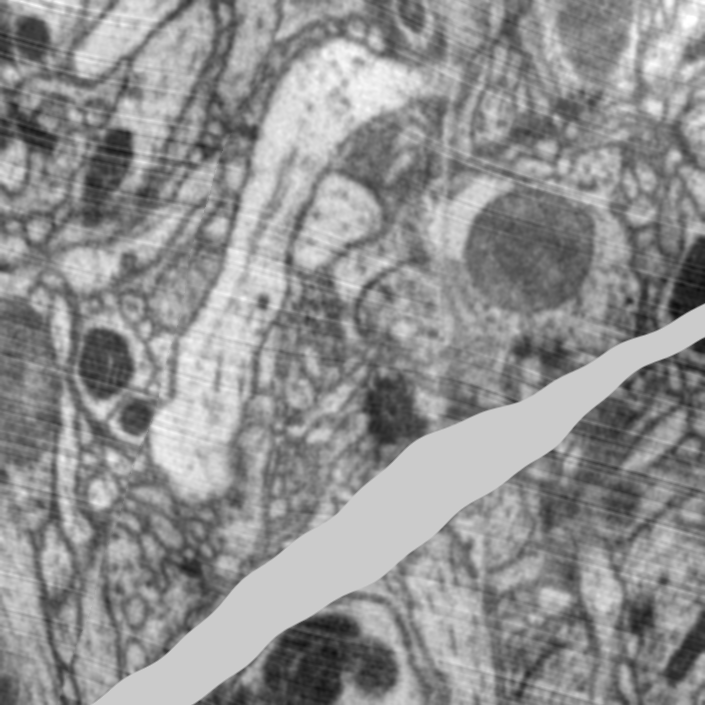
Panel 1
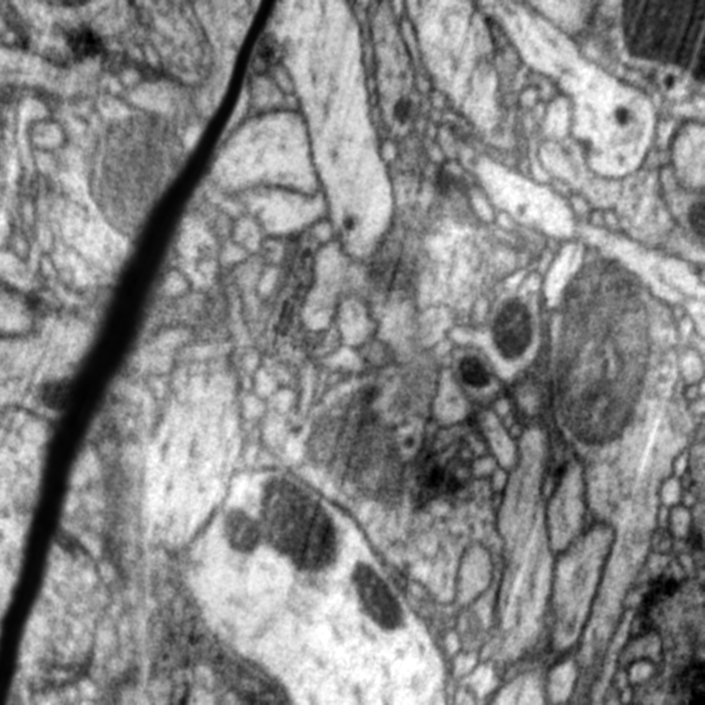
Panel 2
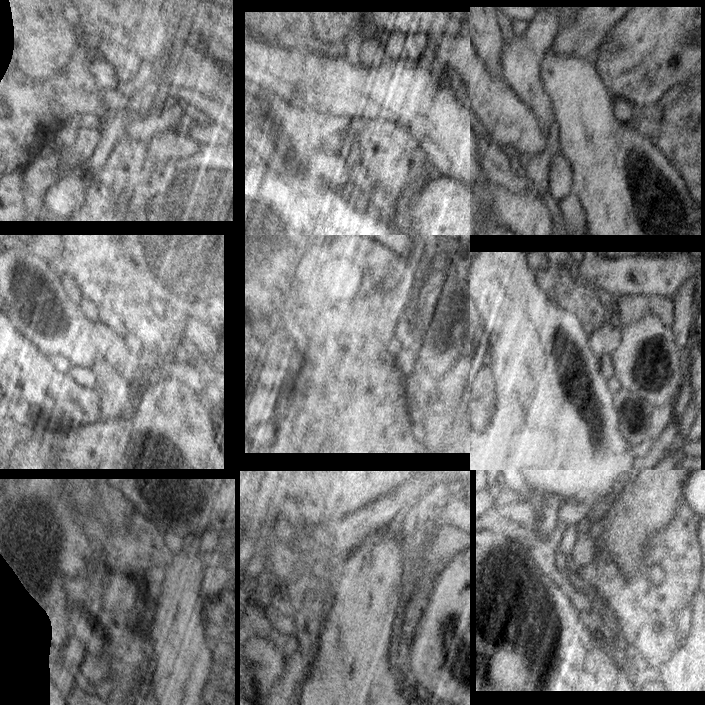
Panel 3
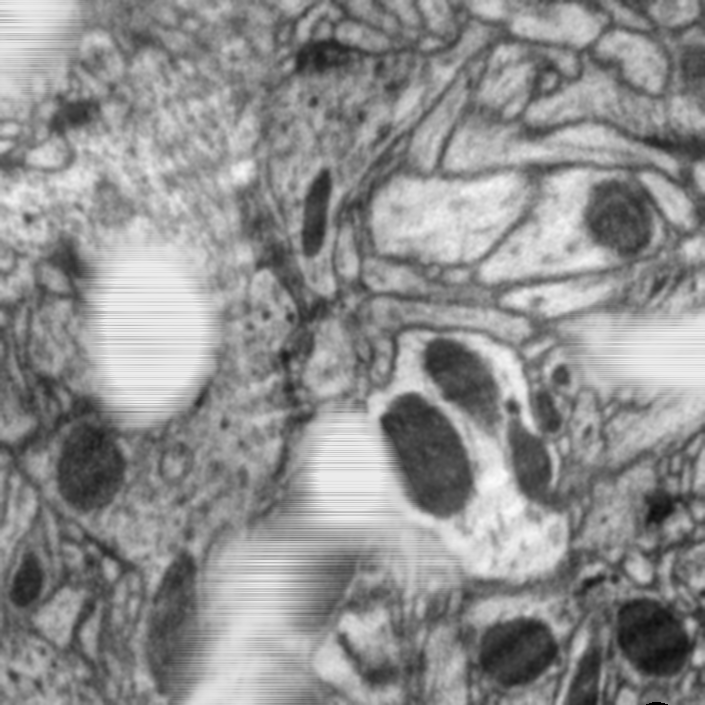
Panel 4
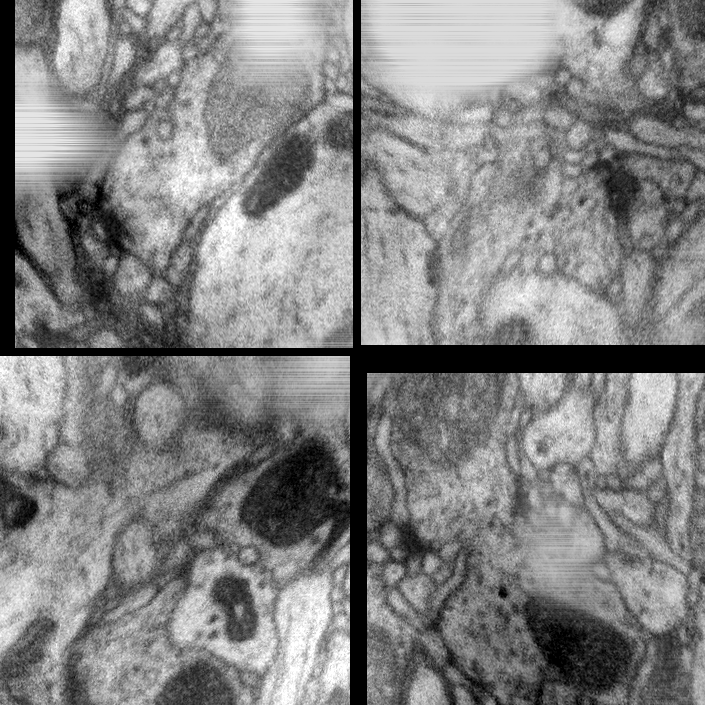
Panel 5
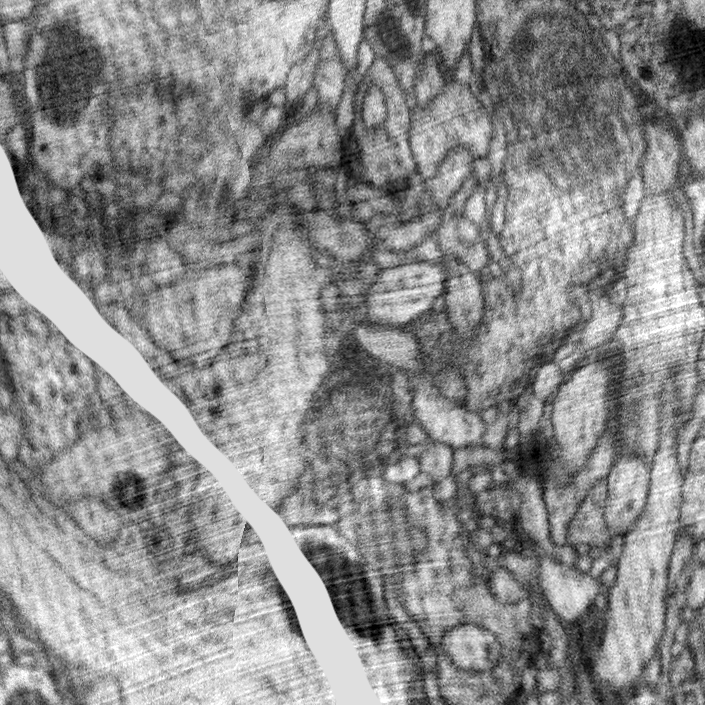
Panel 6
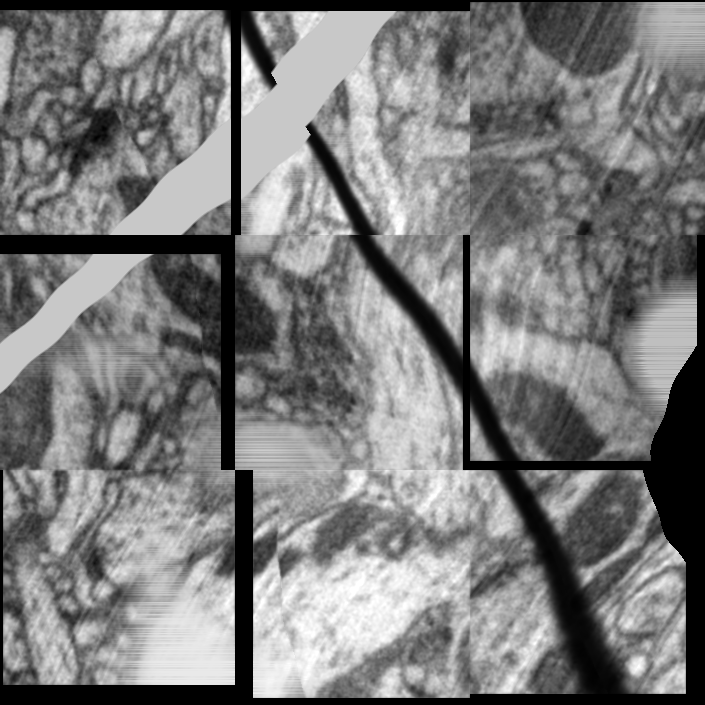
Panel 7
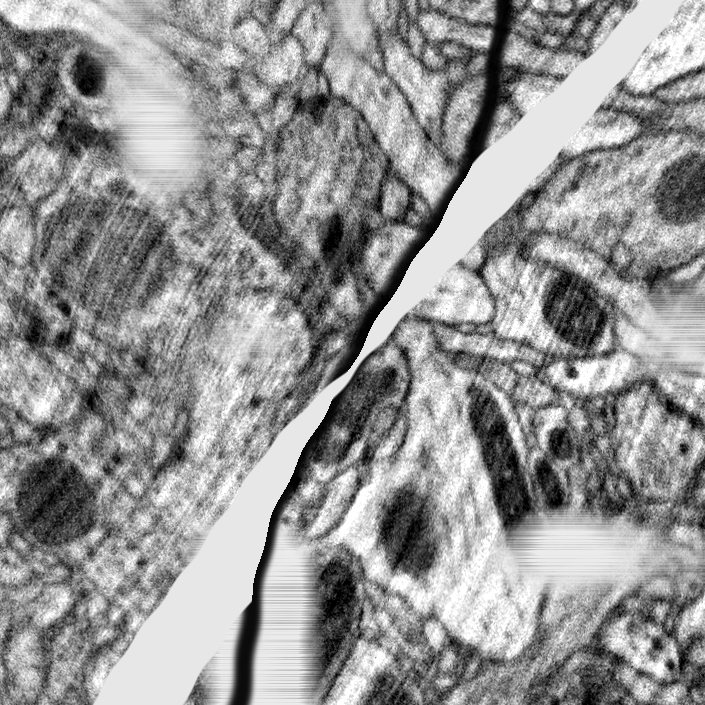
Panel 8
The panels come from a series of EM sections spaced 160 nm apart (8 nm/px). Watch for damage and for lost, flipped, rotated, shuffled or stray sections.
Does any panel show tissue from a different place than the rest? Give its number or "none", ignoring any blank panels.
none

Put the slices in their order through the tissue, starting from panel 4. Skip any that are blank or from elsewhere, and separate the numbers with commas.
4, 8, 3, 1, 2, 7, 5, 6

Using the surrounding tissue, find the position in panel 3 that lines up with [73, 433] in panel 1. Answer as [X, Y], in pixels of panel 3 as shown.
[690, 433]

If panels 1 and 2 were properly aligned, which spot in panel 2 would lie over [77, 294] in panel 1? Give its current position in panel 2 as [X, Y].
[546, 262]

